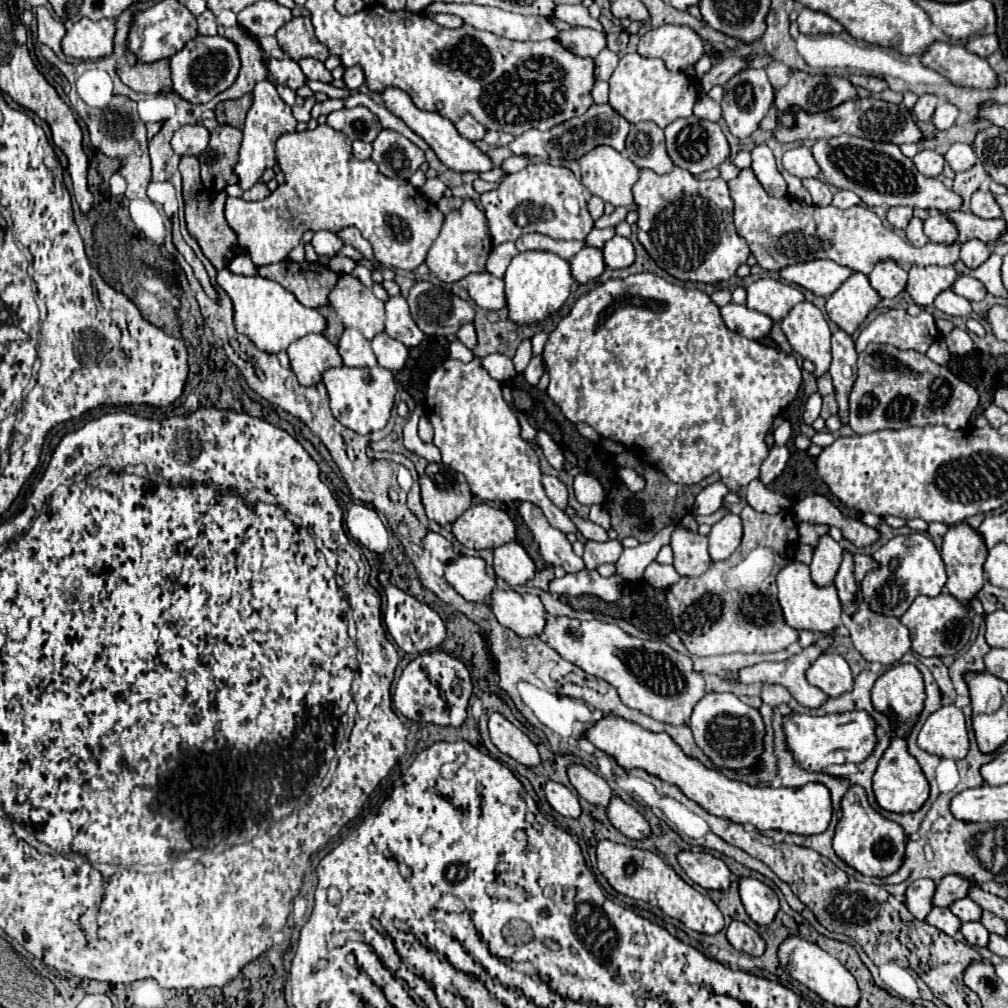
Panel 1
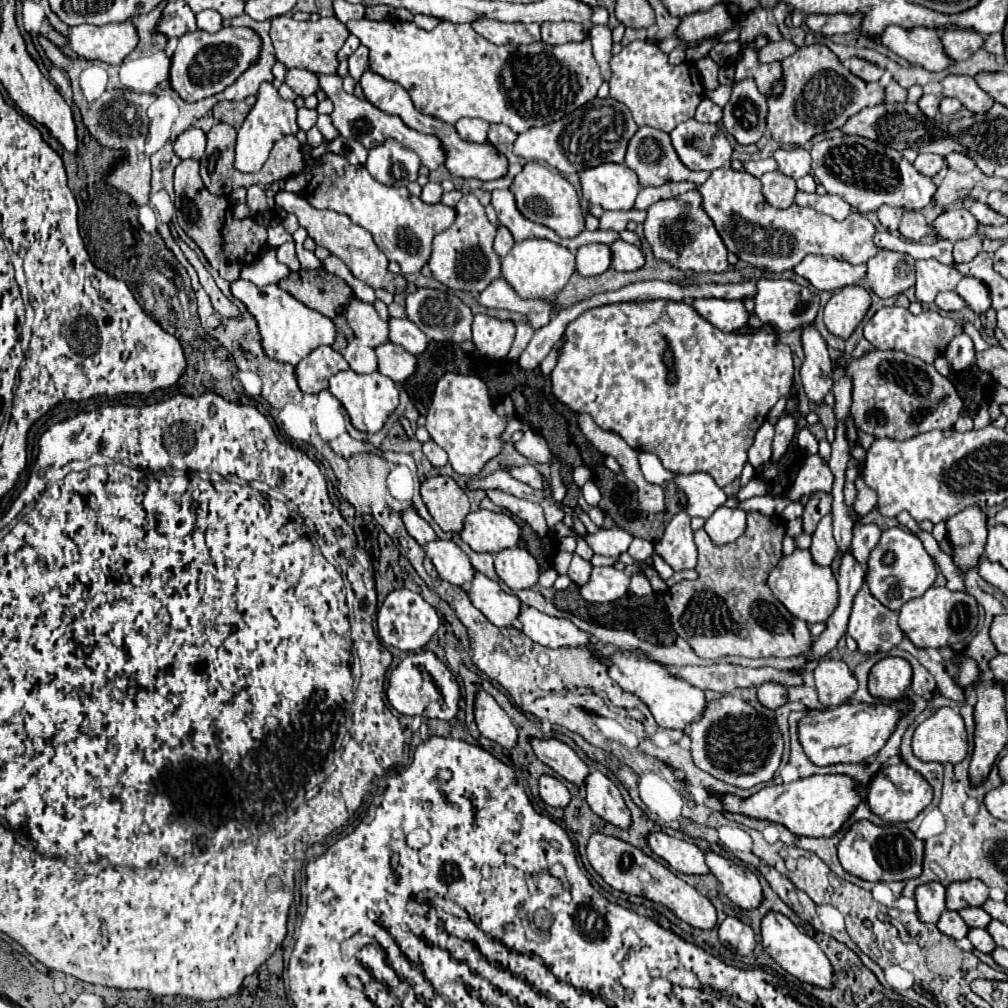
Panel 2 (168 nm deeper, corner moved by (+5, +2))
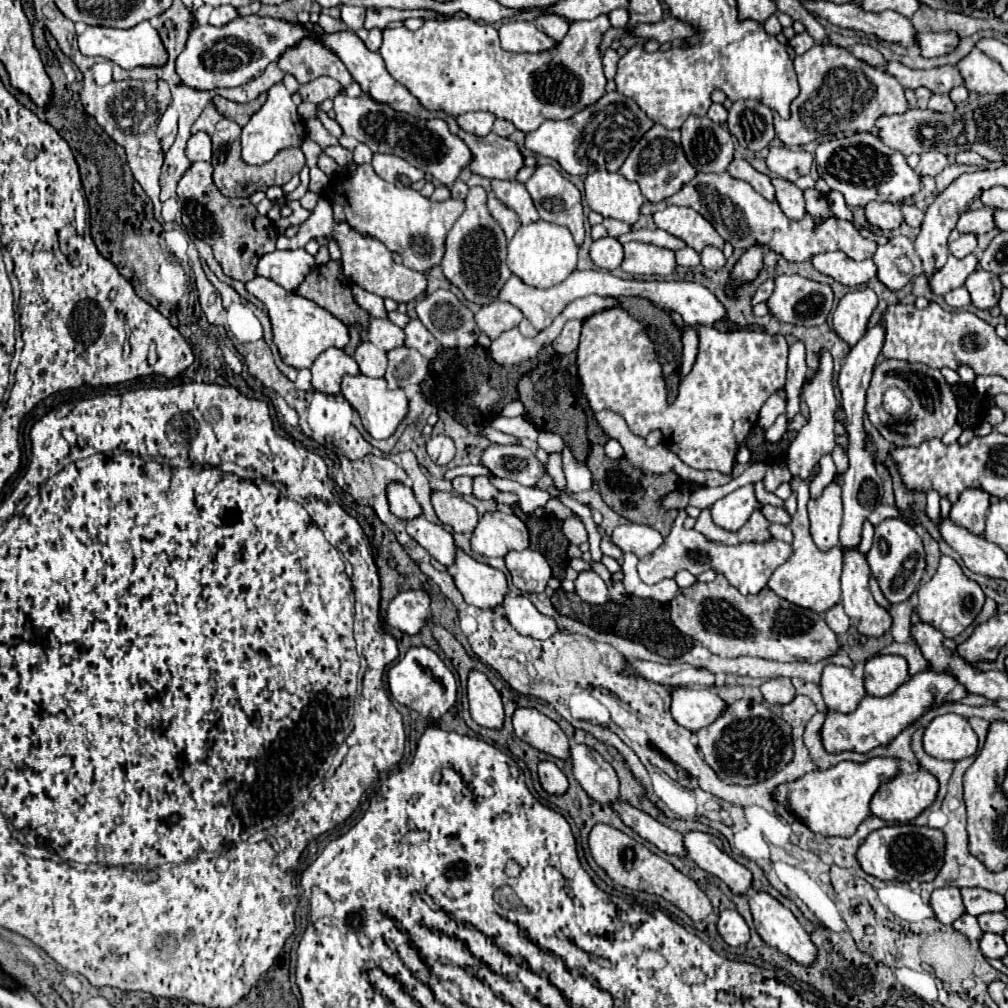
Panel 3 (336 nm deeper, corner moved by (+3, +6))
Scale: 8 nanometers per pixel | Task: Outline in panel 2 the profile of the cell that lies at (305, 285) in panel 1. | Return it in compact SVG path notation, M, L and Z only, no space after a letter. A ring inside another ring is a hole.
M324 267L314 271L292 271L278 283L278 287L302 301L306 307L330 319L336 315L338 307L346 305L346 299L352 293L350 285L344 279L328 273Z

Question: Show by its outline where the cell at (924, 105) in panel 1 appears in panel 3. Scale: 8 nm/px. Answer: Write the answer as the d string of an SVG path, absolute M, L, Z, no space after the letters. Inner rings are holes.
M934 95L928 101L928 109L932 111L940 111L940 113L952 113L956 109L956 105L950 101L948 95Z

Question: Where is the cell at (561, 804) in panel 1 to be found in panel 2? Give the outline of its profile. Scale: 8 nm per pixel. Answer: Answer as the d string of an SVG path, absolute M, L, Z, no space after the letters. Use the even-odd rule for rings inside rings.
M548 775L540 777L540 797L550 807L568 807L570 803L570 791L566 785L560 779Z

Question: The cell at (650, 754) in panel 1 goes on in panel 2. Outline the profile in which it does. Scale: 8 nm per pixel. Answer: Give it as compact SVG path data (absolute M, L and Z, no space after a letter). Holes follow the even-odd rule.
M812 775L792 783L766 785L750 797L738 797L734 793L720 795L722 807L728 813L740 813L750 819L764 819L770 823L784 825L798 837L832 837L840 831L846 817L860 803L854 789L854 781L846 775Z

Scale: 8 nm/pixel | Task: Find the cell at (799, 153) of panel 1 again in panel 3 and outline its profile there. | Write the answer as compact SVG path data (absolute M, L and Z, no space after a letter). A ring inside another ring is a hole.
M770 147L770 153L766 157L768 169L788 181L796 181L802 175L810 173L812 167L812 153L800 151L800 149L790 149L790 147Z

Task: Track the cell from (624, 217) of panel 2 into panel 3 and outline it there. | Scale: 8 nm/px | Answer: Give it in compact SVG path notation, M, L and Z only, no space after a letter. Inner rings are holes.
M726 171L724 173L696 173L696 177L684 185L682 191L678 191L672 199L666 199L664 203L644 203L642 213L656 213L664 209L666 205L686 205L698 211L704 219L708 219L714 229L720 233L720 237L736 249L748 249L752 243L764 243L764 247L780 253L784 259L792 263L802 263L818 253L824 251L844 251L850 259L862 261L874 255L876 243L862 237L860 231L850 223L836 217L826 219L820 227L814 227L810 215L806 215L802 221L790 221L782 209L776 203L766 201L760 193L752 189L750 183L732 179Z

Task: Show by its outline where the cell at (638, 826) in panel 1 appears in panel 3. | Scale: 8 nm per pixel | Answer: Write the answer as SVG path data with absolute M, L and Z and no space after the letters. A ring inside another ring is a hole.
M588 745L570 747L572 775L582 785L582 789L600 803L612 803L618 797L618 779L610 763Z

